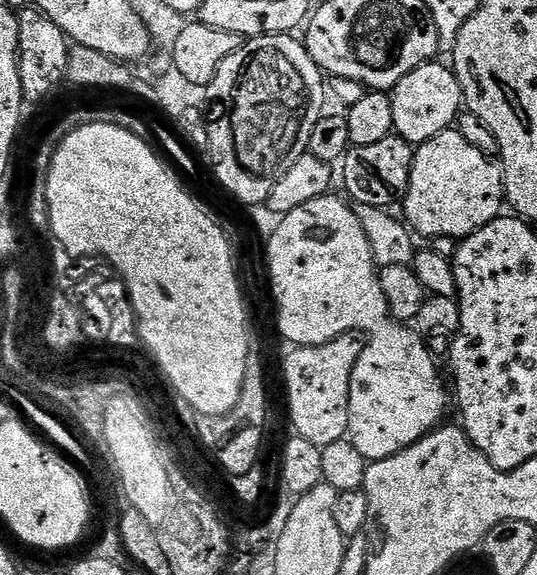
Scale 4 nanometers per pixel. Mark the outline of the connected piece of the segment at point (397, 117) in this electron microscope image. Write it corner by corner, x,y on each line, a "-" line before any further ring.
433,62
410,70
402,82
390,90
394,106
394,132
413,146
425,144
430,138
449,131
457,123
464,104
464,91
455,71
447,63

